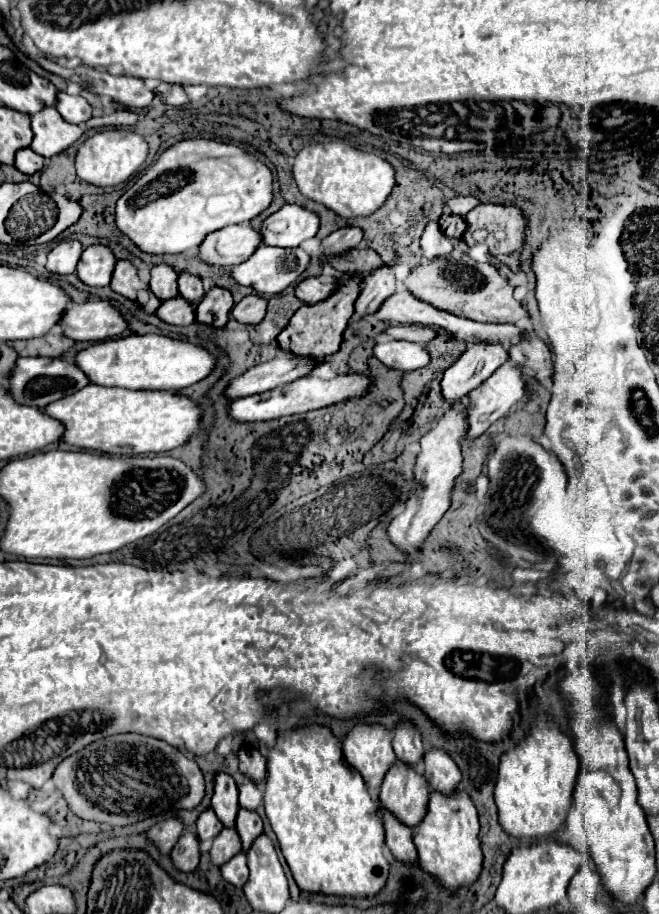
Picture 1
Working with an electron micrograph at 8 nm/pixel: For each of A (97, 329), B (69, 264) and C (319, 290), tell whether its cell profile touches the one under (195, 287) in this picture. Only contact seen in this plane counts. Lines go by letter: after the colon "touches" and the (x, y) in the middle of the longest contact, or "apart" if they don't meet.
A: apart
B: apart
C: apart

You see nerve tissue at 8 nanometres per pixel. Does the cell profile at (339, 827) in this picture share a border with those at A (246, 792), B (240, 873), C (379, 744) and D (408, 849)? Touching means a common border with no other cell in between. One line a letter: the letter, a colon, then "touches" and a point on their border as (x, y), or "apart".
A: touches (262, 793)
B: apart
C: touches (354, 767)
D: touches (383, 826)

